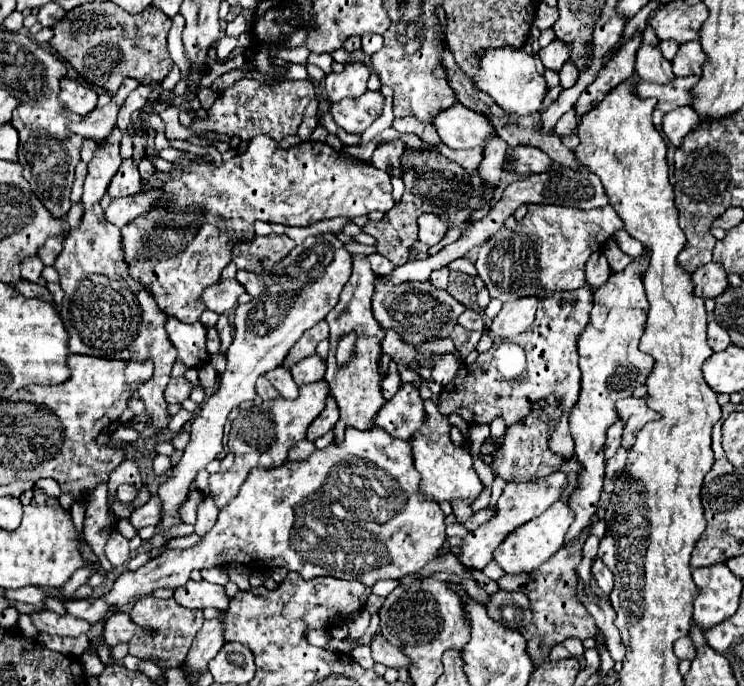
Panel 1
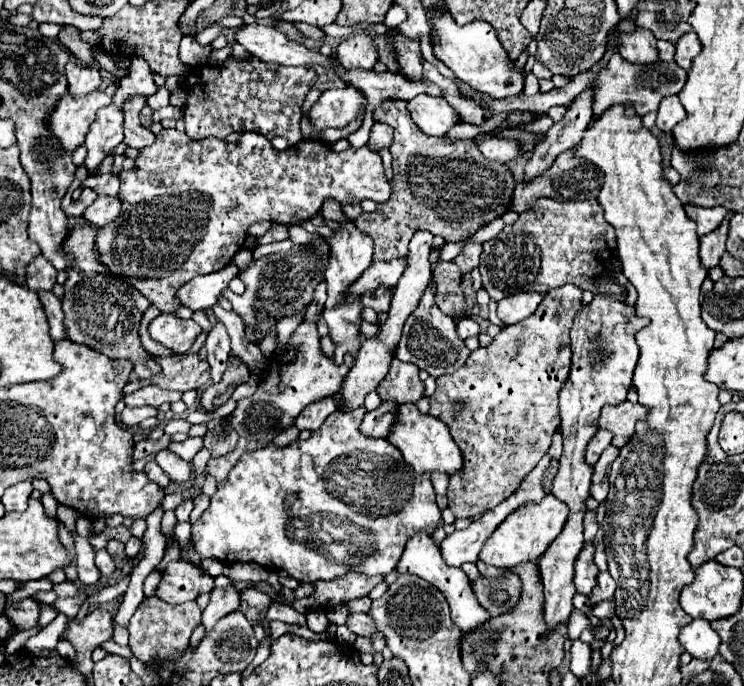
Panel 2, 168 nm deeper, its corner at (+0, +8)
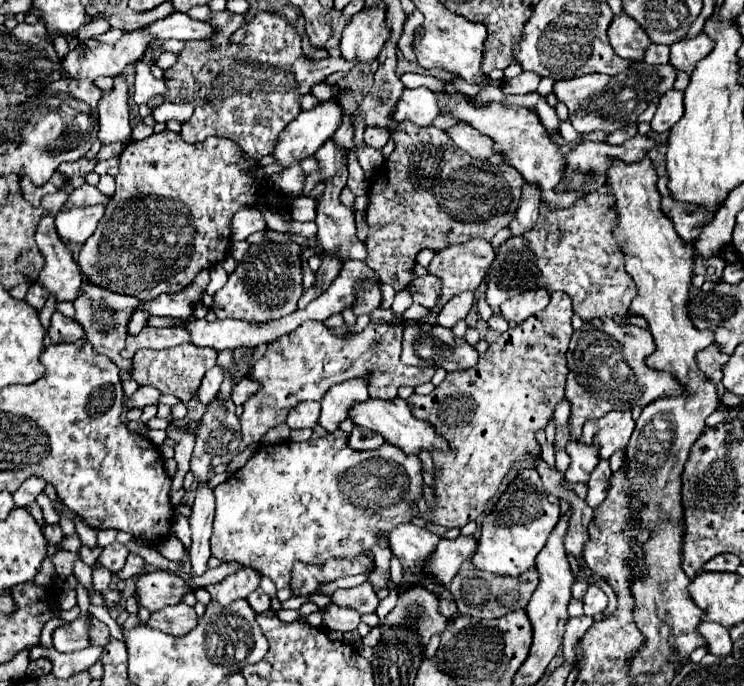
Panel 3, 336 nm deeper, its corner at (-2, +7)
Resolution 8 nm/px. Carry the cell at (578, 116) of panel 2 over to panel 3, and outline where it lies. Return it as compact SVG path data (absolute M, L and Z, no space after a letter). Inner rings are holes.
M525 184L515 220L509 224L513 236L523 234L535 226L537 216L539 216L539 202L541 202L541 190L533 188L533 184Z

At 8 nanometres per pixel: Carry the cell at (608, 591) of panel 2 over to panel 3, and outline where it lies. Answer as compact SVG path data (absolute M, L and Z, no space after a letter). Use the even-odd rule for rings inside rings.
M589 586L585 598L583 598L583 604L585 604L585 614L587 616L595 616L599 612L605 610L607 606L607 594L599 588L599 586Z

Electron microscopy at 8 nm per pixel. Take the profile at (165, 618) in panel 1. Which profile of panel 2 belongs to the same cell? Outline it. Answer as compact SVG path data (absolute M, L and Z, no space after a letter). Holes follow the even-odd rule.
M153 595L153 597L145 599L137 607L133 617L129 619L129 625L127 625L129 647L131 647L133 655L137 655L139 661L147 661L155 655L159 655L161 659L175 659L187 649L189 637L199 623L201 623L201 609L197 607L195 601L183 603L183 605L169 605Z

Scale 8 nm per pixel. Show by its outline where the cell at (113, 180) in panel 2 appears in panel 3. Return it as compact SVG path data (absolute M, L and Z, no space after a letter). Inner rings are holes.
M83 184L79 188L75 188L69 196L69 200L65 202L67 208L75 208L75 206L91 206L91 204L109 204L111 196L105 196L103 192L99 192L95 186Z

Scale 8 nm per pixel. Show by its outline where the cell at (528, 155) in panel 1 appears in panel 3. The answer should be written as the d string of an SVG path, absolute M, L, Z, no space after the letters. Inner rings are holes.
M459 124L451 130L447 130L447 134L451 136L451 140L465 152L469 152L473 158L479 160L487 160L489 156L495 154L493 148L493 140L489 140L489 136L477 132L473 126L469 124Z

